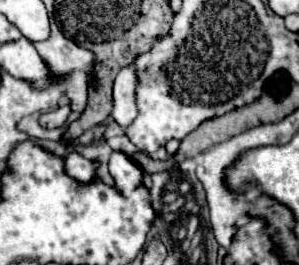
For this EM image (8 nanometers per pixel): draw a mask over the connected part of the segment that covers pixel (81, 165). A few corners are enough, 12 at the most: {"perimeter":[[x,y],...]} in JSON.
{"perimeter":[[73,151],[65,159],[69,177],[87,183],[97,173],[97,163]]}

